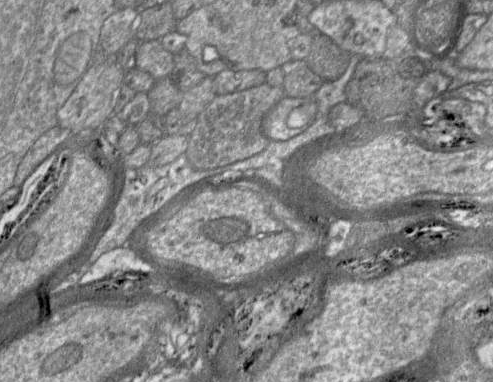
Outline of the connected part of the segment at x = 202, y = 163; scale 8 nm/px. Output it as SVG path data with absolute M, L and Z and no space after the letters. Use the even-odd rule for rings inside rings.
M266 82L240 92L217 95L197 116L197 125L189 136L186 150L189 164L195 170L208 170L250 158L262 152L270 140L262 131L267 112L276 105L285 92Z

